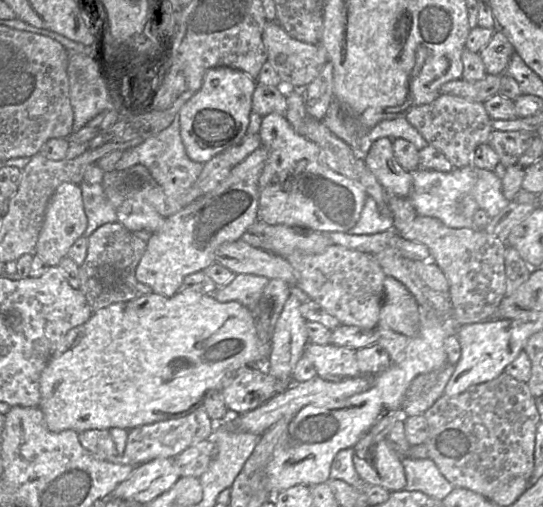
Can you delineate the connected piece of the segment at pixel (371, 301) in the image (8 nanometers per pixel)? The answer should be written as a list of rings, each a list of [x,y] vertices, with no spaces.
[[[331,245],[322,253],[305,254],[294,251],[285,259],[296,272],[296,286],[300,287],[309,299],[317,302],[328,313],[336,317],[341,325],[357,326],[364,329],[375,329],[377,327],[386,274],[372,256],[358,250]]]

